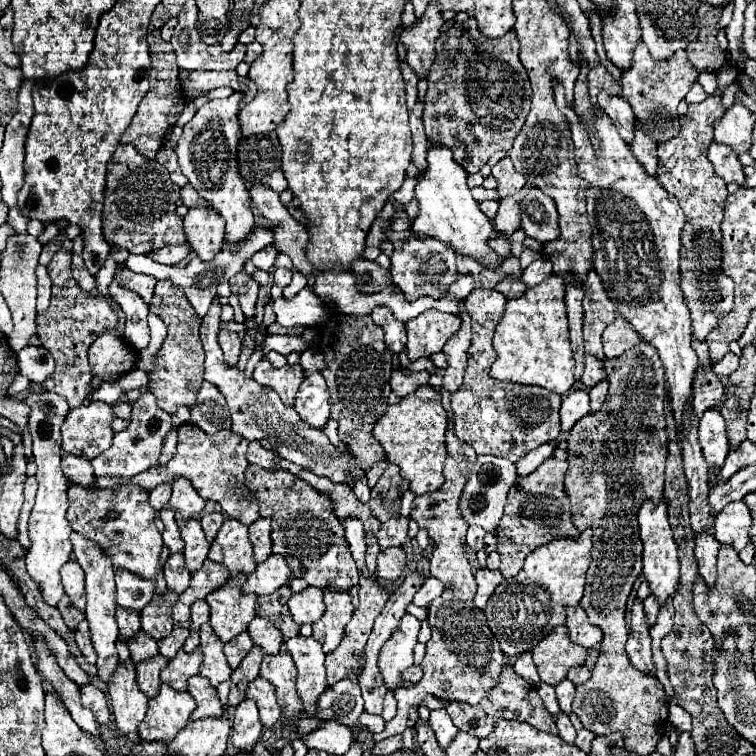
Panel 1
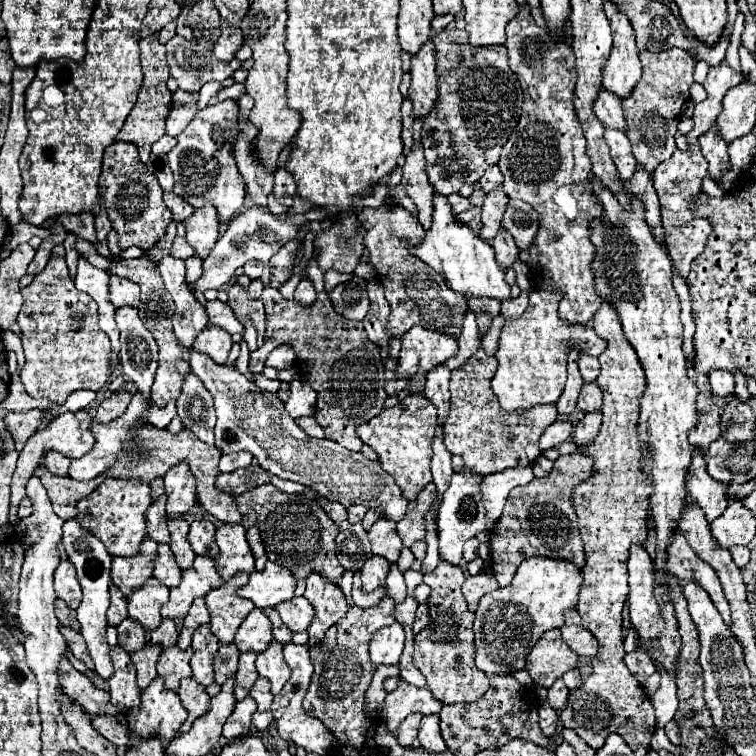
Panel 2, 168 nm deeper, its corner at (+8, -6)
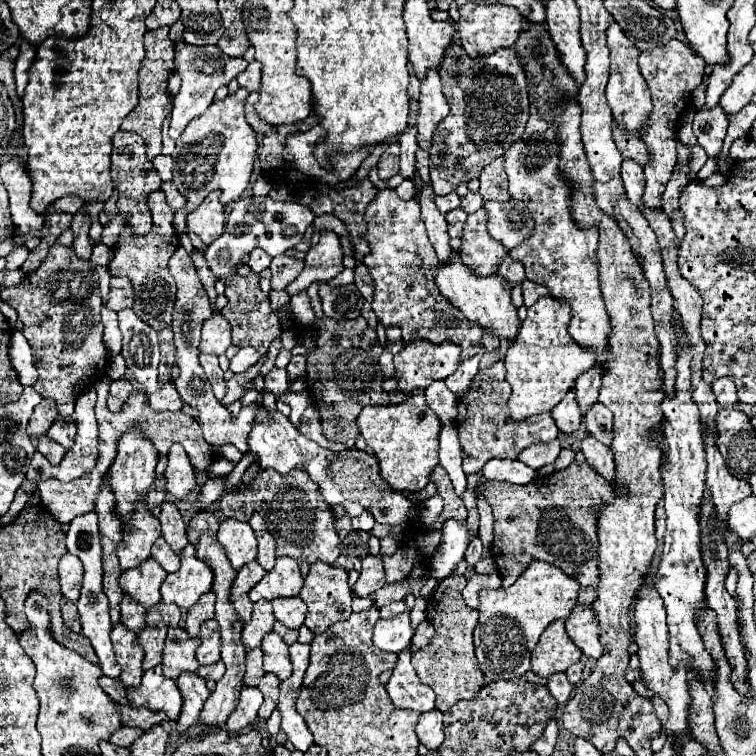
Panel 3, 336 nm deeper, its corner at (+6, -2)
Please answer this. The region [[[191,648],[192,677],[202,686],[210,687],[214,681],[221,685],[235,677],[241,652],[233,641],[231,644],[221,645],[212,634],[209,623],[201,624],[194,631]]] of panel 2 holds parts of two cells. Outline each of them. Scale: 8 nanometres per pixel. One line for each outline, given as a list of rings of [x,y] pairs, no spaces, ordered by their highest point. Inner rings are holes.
[[[209,623],[201,624],[191,639],[193,656],[190,661],[192,677],[202,686],[210,687],[214,679],[213,662],[221,643],[211,632]]]
[[[235,643],[220,645],[213,662],[214,679],[217,684],[224,684],[229,678],[235,677],[240,651]]]

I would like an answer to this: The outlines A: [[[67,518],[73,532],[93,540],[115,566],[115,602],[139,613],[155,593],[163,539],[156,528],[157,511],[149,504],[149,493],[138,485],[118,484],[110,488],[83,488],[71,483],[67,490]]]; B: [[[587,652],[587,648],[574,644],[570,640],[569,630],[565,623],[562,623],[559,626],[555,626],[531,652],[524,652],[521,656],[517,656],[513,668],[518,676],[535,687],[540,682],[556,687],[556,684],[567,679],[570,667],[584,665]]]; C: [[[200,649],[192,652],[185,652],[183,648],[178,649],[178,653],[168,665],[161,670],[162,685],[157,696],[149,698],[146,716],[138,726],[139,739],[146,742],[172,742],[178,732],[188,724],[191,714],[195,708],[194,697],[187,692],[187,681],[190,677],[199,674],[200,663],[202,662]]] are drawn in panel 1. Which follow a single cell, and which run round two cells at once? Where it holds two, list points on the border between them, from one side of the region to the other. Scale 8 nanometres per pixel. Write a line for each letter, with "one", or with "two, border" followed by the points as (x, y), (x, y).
A: two, border (115, 569), (117, 567), (125, 568), (143, 577), (155, 580)
B: two, border (531, 652), (532, 661), (541, 681)
C: two, border (163, 683), (168, 683), (175, 689), (186, 691)

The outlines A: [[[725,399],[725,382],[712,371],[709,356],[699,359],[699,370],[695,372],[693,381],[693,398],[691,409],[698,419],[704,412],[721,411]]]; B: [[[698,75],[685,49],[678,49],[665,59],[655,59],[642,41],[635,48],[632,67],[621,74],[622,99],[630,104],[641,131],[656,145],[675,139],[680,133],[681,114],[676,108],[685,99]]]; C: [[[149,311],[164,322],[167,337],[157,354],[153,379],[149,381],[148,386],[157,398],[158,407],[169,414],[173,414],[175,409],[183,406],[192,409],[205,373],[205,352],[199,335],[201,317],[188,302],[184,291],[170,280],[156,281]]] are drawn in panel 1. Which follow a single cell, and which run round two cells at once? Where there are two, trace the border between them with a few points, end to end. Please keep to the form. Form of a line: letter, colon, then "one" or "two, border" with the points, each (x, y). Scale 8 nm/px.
A: one
B: one
C: one

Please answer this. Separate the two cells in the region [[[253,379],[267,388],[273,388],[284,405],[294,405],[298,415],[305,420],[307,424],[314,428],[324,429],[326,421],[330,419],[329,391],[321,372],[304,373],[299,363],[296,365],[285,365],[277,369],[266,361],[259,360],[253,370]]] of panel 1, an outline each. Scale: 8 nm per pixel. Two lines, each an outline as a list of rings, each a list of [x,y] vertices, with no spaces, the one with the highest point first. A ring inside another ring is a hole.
[[[266,359],[259,360],[253,370],[253,379],[278,392],[284,405],[294,405],[300,383],[304,381],[305,375],[299,363],[277,369]]]
[[[321,372],[307,373],[294,400],[298,415],[314,428],[324,429],[330,419],[329,391]]]

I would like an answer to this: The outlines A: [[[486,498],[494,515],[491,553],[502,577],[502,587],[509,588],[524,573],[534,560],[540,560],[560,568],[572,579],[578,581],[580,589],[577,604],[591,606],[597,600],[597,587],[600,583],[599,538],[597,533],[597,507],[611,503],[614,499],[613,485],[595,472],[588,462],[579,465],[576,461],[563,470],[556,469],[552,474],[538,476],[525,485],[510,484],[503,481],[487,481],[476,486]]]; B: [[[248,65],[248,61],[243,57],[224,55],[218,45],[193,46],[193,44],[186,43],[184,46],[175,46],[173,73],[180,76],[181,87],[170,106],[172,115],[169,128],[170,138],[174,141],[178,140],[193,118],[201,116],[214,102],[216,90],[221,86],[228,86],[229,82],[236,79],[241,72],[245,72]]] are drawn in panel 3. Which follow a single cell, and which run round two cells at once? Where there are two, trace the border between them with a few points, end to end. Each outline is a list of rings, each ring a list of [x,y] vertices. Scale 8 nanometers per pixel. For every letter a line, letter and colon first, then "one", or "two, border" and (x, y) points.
A: one
B: one

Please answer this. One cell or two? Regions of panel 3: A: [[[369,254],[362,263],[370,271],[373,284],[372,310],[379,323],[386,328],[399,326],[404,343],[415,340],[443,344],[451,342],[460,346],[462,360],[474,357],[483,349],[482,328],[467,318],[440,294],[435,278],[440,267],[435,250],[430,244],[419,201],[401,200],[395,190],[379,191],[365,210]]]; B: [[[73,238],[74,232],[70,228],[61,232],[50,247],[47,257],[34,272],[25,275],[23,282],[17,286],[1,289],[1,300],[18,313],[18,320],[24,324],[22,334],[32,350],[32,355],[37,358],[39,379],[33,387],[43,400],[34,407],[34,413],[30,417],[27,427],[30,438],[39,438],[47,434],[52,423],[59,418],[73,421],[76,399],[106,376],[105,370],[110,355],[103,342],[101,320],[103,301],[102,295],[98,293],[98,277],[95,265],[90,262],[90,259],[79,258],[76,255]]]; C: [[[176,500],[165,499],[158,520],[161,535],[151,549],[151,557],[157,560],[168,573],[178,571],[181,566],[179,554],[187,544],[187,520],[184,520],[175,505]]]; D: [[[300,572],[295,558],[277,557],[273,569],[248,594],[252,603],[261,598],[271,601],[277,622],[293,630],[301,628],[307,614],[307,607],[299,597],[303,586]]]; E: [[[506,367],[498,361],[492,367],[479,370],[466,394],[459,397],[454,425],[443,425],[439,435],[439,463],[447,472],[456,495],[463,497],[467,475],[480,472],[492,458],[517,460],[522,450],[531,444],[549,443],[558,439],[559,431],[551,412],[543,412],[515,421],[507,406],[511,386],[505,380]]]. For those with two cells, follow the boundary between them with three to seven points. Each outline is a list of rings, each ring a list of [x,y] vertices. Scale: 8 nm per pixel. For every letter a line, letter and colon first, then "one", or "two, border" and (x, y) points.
A: one
B: two, border (43, 399), (50, 398), (55, 403), (60, 417)
C: two, border (161, 535), (168, 545), (178, 555)
D: two, border (298, 597), (280, 596), (270, 600)
E: two, border (454, 424), (462, 450), (462, 469), (467, 474)

